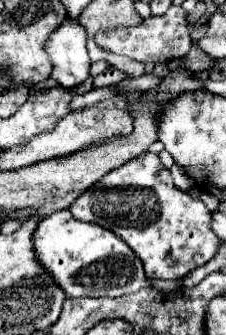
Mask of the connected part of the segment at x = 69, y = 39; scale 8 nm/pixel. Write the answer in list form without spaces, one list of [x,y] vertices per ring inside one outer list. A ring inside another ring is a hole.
[[[67,20],[53,32],[47,44],[49,58],[53,60],[51,78],[65,88],[75,88],[87,82],[91,58],[87,54],[87,32],[75,20]]]

